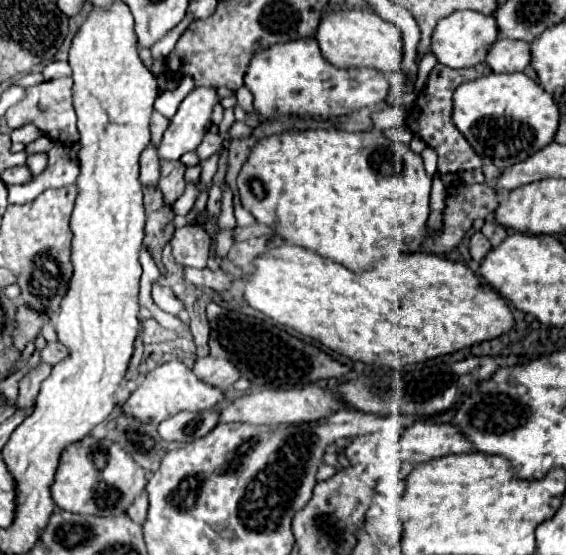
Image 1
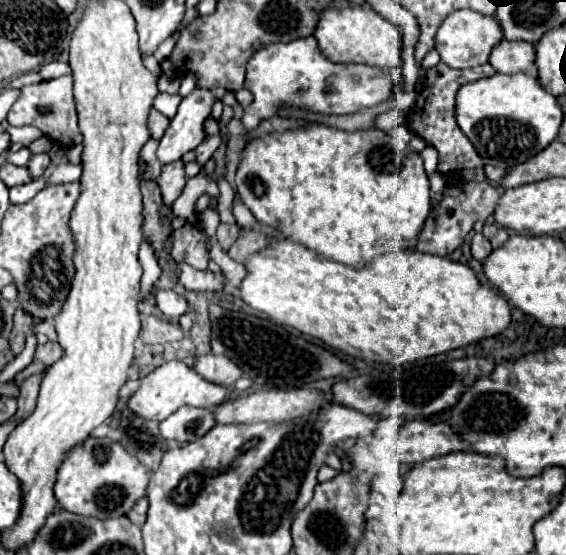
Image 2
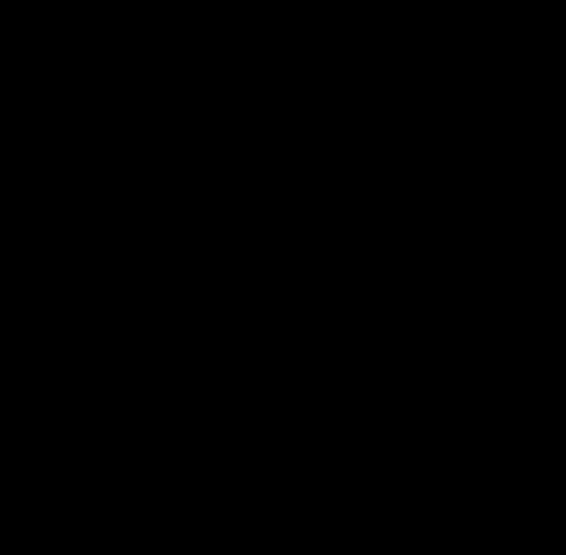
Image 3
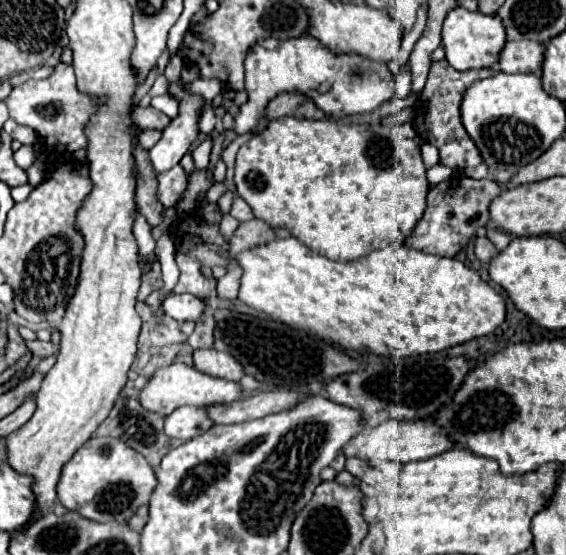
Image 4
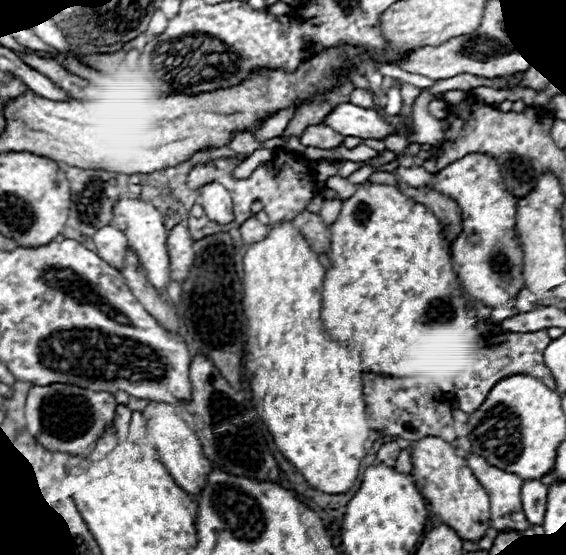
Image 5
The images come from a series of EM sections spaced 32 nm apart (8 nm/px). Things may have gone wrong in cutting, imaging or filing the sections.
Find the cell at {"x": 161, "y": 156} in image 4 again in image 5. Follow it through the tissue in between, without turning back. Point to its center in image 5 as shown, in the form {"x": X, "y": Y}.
{"x": 348, "y": 120}

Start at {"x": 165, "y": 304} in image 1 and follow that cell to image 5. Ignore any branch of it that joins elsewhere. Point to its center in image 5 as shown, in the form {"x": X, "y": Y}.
{"x": 214, "y": 200}

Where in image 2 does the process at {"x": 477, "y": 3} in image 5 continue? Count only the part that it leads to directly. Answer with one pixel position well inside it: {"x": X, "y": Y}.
{"x": 99, "y": 324}

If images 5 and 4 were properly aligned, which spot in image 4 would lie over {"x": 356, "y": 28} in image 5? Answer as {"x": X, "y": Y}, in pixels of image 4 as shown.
{"x": 83, "y": 112}

